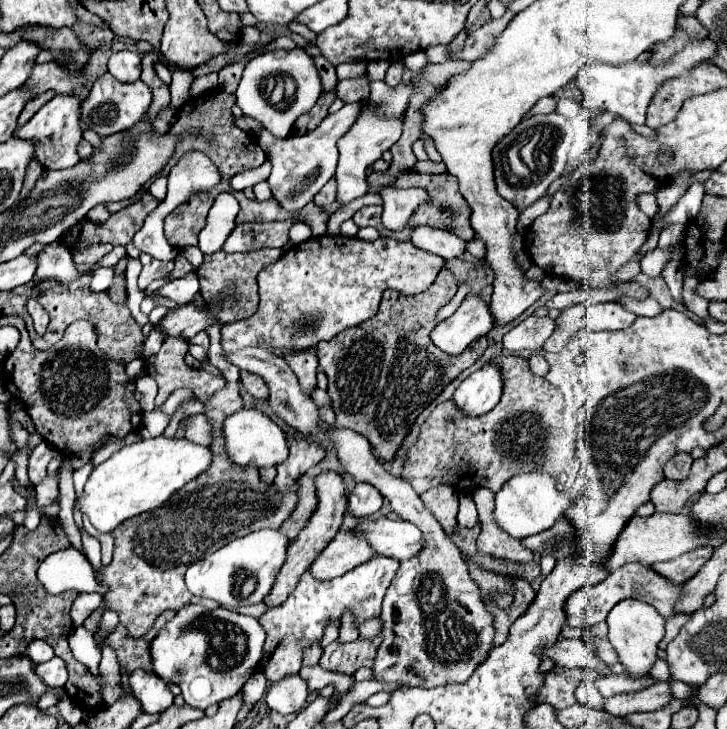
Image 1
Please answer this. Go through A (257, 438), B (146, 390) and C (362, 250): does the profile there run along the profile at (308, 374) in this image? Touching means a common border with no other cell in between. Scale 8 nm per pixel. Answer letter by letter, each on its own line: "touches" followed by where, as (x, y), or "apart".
A: apart
B: apart
C: touches (298, 351)

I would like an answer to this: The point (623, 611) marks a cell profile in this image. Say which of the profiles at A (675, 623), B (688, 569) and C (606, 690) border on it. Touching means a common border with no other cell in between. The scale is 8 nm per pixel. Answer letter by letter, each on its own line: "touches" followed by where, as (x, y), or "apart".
A: touches (663, 634)
B: apart
C: touches (637, 677)

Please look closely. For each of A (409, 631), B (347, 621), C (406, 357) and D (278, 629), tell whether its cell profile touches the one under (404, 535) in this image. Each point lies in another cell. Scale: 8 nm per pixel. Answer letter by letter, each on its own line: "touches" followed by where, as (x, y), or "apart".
A: touches (421, 535)
B: apart
C: apart
D: touches (387, 557)

